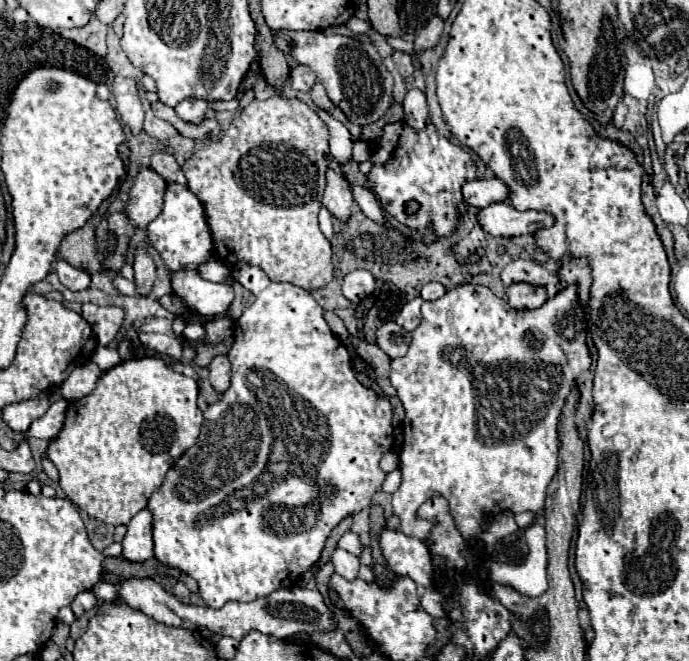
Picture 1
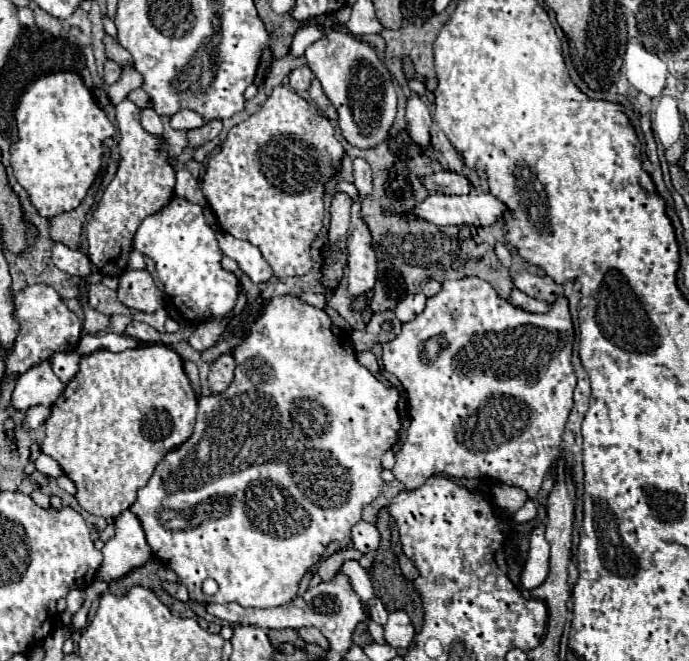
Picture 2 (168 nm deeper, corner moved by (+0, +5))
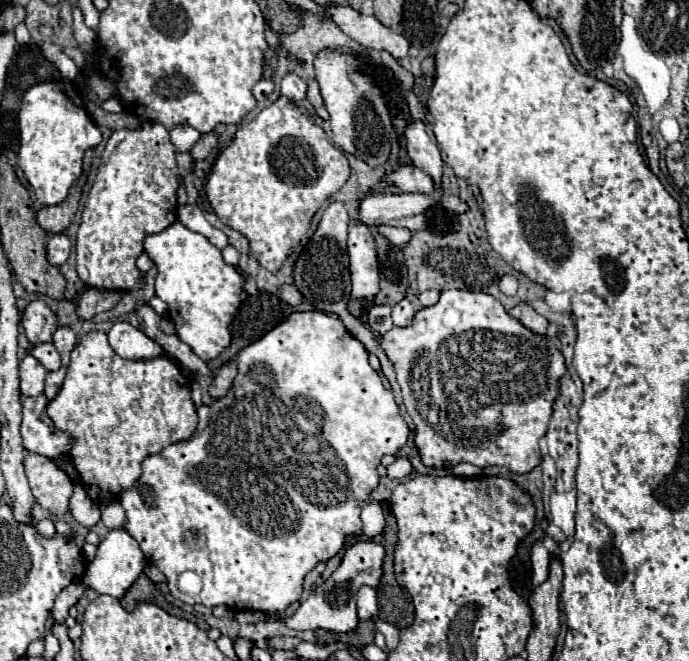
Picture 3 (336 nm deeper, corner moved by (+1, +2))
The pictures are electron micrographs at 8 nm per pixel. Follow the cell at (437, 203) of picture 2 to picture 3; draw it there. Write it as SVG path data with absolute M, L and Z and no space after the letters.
M368 194L362 196L356 208L356 220L366 224L366 226L398 226L398 228L410 228L410 230L422 230L426 228L426 210L434 204L444 206L448 212L466 212L466 204L456 198L456 196L440 196L440 198L430 198L424 194Z

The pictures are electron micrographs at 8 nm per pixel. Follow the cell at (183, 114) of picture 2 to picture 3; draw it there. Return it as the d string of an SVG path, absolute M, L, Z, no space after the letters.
M176 126L170 132L170 140L172 140L176 152L190 152L192 146L198 142L198 138L200 138L200 132L194 130L192 126Z

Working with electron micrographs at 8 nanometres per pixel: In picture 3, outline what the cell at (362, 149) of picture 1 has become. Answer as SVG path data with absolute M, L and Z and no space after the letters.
M358 222L350 226L348 258L352 276L352 298L374 298L380 290L380 270L376 244L368 226L358 226Z

